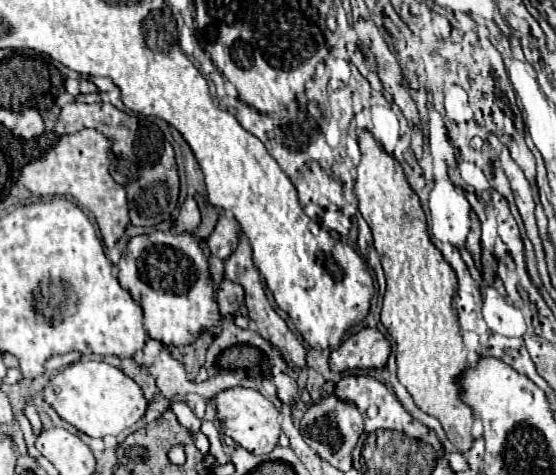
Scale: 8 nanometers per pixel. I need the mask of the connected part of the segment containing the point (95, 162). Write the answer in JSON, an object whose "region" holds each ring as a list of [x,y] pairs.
{"region":[[[84,128],[76,134],[64,134],[44,158],[26,164],[20,176],[22,184],[36,196],[66,196],[88,208],[98,222],[106,248],[112,248],[124,236],[124,230],[130,224],[124,186],[114,182],[108,170],[110,146],[112,140],[92,128]]]}

